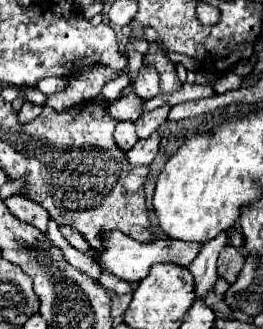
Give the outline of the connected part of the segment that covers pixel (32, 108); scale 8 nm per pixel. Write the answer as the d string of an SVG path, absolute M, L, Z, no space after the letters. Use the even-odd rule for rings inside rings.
M25 102L25 104L23 104L23 108L21 108L21 112L19 112L19 122L21 122L21 124L31 122L39 112L41 112L41 106L31 104L31 102Z

